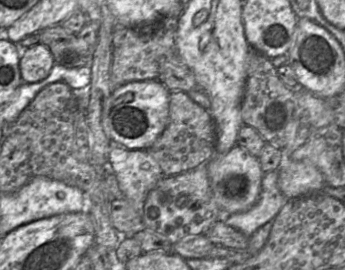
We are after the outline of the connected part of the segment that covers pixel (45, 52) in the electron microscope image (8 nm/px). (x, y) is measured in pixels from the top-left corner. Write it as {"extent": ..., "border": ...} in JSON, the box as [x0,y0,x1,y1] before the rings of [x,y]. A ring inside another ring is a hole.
{"extent":[19,43,55,83],"border":[[[38,43],[27,48],[19,60],[20,76],[23,83],[36,83],[45,79],[55,65],[47,47]]]}

